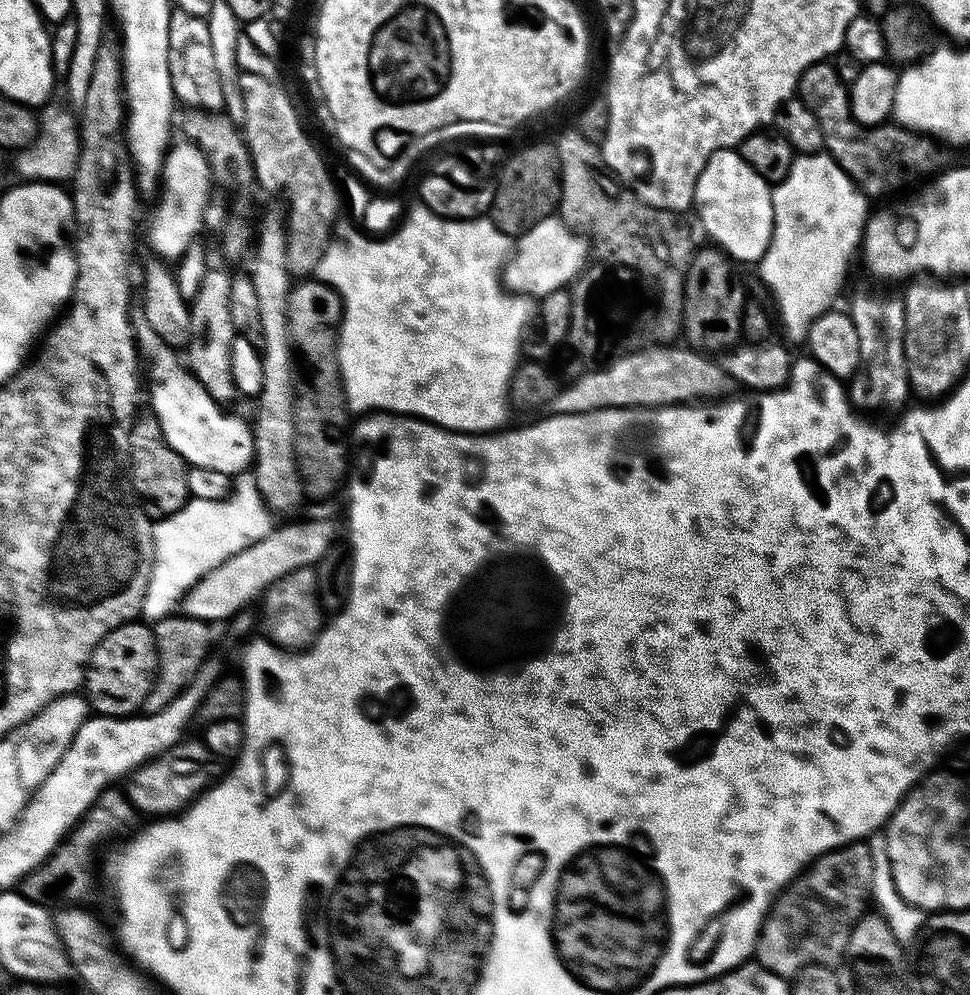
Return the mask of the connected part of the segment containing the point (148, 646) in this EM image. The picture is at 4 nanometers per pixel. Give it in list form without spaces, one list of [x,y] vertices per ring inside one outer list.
[[[139,619],[111,628],[90,654],[86,669],[86,699],[93,713],[102,716],[130,717],[139,713],[152,688],[158,661],[158,636]]]

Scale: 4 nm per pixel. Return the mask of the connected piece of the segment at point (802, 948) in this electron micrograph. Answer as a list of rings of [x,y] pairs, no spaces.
[[[867,843],[841,844],[839,848],[817,856],[777,895],[770,911],[760,926],[760,935],[754,949],[755,959],[774,974],[785,978],[799,976],[803,968],[836,966],[845,959],[852,927],[865,915],[864,903],[869,903],[871,888],[871,852]]]

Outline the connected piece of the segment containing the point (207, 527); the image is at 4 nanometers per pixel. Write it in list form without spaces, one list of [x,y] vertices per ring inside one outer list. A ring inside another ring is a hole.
[[[245,470],[235,475],[232,482],[233,495],[227,501],[193,497],[170,521],[162,520],[153,525],[152,570],[144,607],[150,615],[162,616],[175,604],[177,607],[185,592],[210,570],[216,569],[222,561],[239,555],[239,552],[272,532],[274,521],[270,514],[271,509],[257,488],[254,474]],[[172,523],[178,528],[178,535],[172,534]],[[169,553],[179,556],[179,560],[168,560]]]

